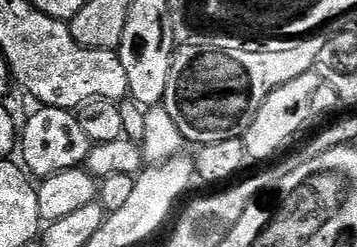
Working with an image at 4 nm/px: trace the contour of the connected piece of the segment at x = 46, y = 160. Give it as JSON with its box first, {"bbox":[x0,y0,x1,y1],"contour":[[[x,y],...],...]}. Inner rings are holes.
{"bbox":[18,106,93,180],"contour":[[[40,106],[28,115],[26,130],[18,138],[18,154],[24,157],[23,169],[33,179],[43,180],[58,172],[83,167],[93,145],[86,136],[79,117],[73,111],[53,106]]]}

